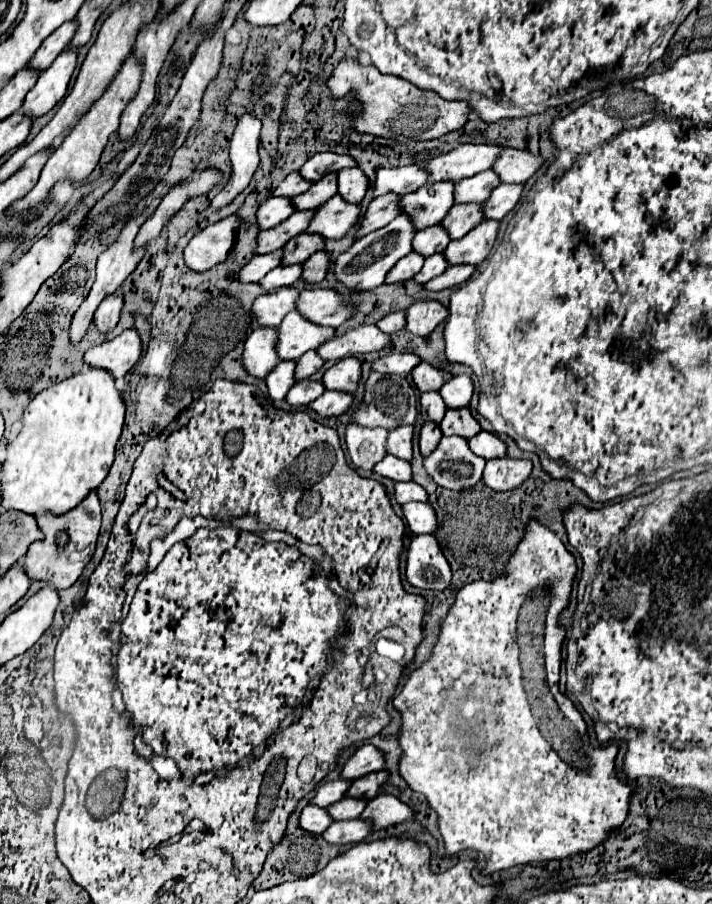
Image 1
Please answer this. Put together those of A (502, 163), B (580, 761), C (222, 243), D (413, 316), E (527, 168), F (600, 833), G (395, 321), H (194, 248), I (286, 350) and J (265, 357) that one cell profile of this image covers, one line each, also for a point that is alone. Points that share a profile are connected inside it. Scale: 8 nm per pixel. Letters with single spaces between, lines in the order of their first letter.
A E
B F
C H
D
G
I
J

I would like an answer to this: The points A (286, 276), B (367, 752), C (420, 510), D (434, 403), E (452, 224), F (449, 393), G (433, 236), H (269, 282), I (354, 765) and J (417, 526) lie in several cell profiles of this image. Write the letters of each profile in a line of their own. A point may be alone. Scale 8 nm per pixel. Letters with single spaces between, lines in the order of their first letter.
A H
B I
C J
D
E
F
G

